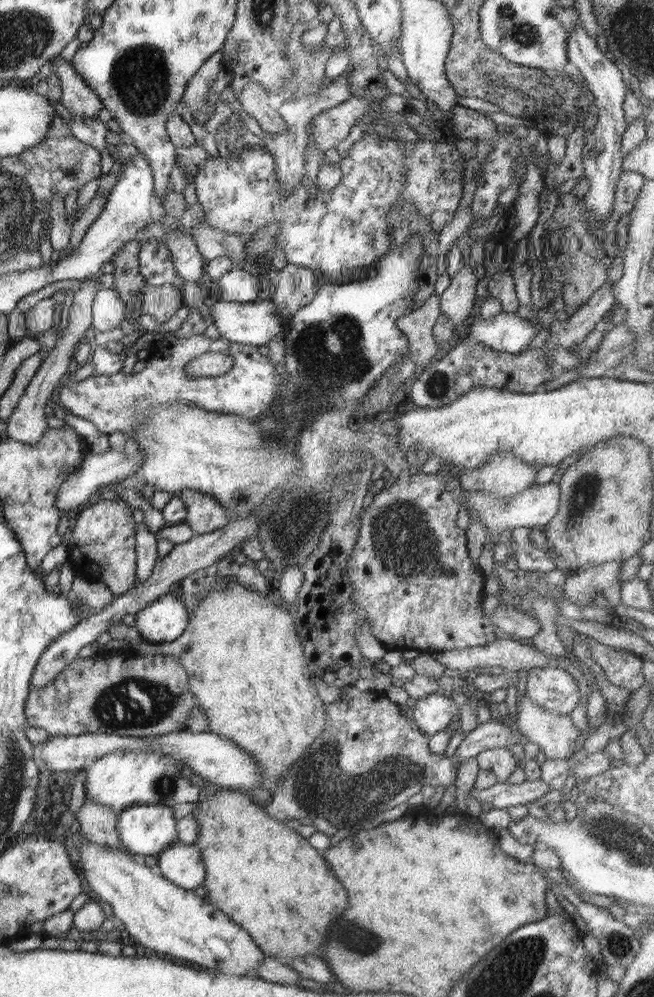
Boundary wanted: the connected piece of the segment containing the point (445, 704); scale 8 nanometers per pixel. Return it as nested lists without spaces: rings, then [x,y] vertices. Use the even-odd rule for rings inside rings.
[[[432,692],[417,700],[413,706],[412,718],[421,732],[432,737],[447,730],[452,718],[464,710],[443,692]]]

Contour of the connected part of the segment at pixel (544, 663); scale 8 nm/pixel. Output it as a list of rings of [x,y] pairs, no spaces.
[[[498,637],[494,642],[479,647],[466,647],[463,649],[430,653],[432,658],[435,658],[440,664],[446,666],[447,672],[456,673],[458,675],[466,675],[467,672],[474,670],[477,666],[484,666],[488,669],[498,666],[508,671],[518,671],[521,668],[525,671],[529,671],[534,667],[560,667],[559,665],[551,664],[549,654],[545,654],[545,652],[538,650],[535,646],[532,647],[532,645],[528,645],[524,641],[515,641],[513,637],[505,639]]]

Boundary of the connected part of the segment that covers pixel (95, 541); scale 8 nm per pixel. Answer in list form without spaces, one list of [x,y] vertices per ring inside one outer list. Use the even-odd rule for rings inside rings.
[[[93,499],[81,508],[80,517],[68,532],[68,560],[76,574],[104,582],[114,596],[125,593],[136,579],[135,532],[133,508],[125,501]]]

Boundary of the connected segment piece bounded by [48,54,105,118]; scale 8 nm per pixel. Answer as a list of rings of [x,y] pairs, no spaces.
[[[57,56],[49,62],[50,72],[59,76],[61,97],[59,102],[73,116],[80,118],[104,117],[105,111],[97,94],[85,84],[77,72],[71,67],[71,62]]]

